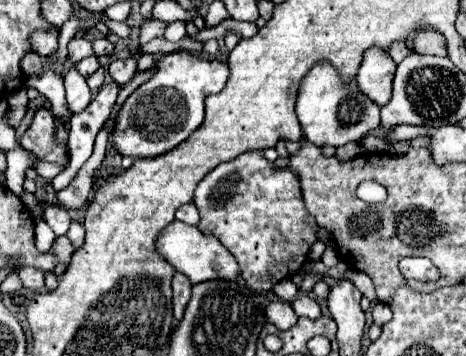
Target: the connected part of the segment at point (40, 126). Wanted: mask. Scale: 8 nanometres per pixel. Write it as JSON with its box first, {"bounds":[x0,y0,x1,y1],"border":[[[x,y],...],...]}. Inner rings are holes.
{"bounds":[20,108,68,164],"border":[[[46,108],[36,112],[30,128],[20,138],[20,146],[44,162],[64,164],[68,160],[68,148],[54,142],[54,116]]]}

